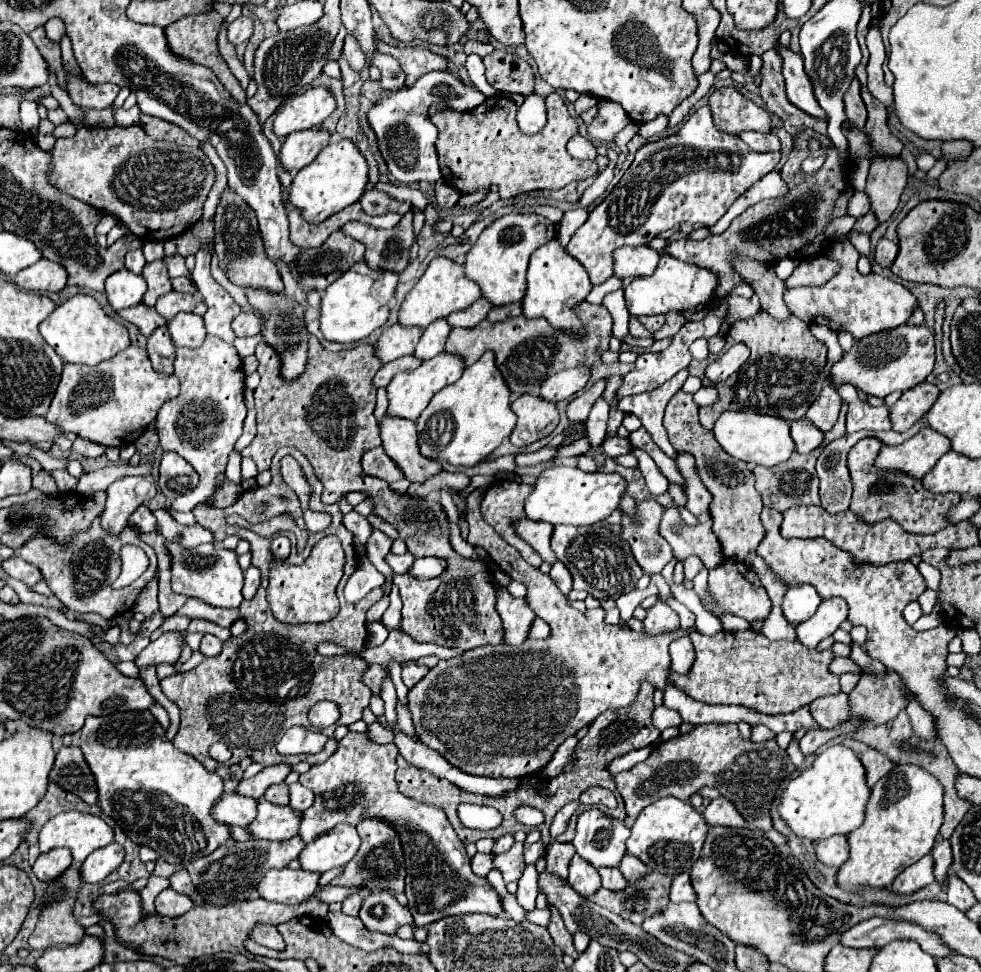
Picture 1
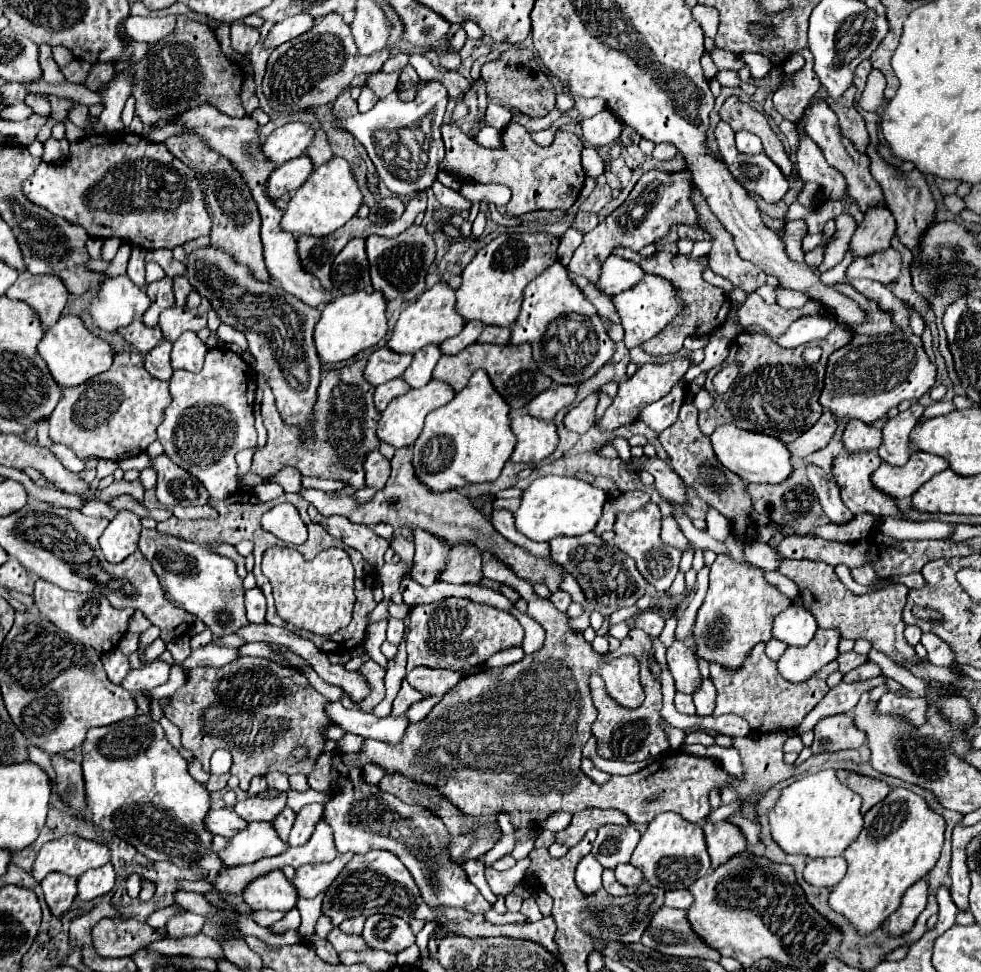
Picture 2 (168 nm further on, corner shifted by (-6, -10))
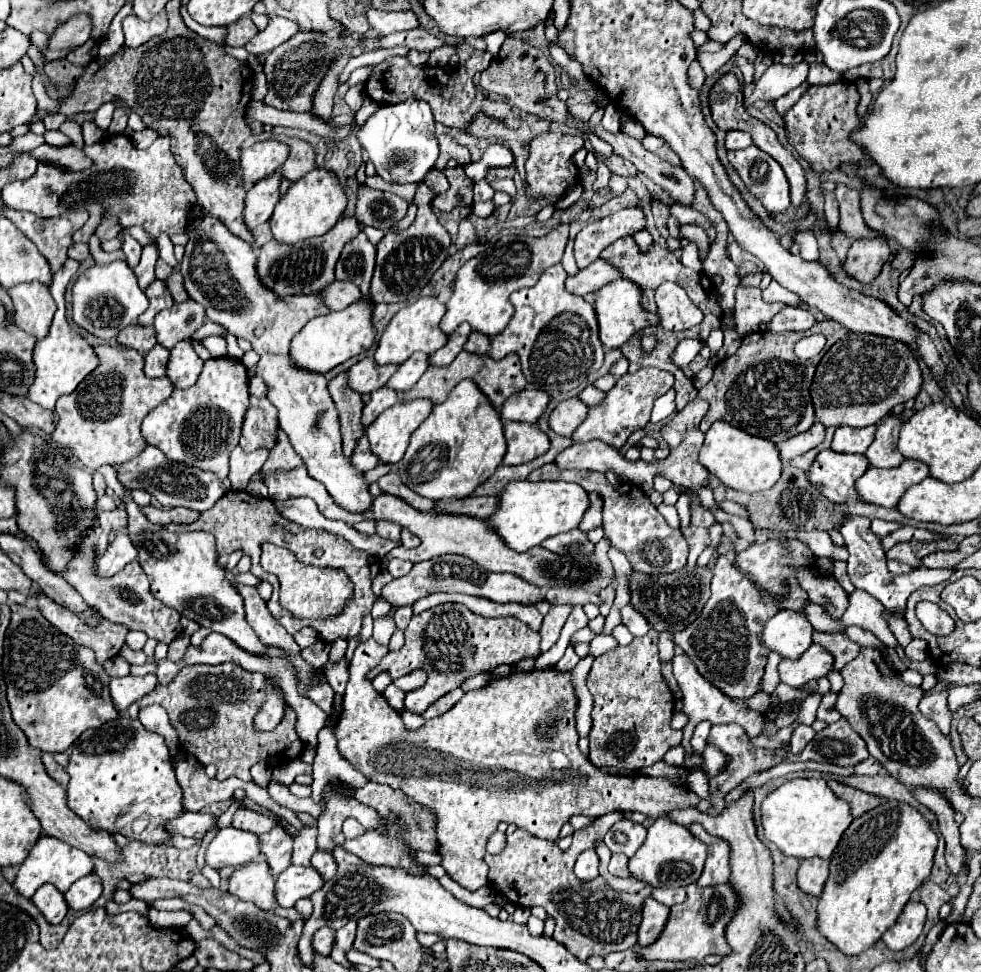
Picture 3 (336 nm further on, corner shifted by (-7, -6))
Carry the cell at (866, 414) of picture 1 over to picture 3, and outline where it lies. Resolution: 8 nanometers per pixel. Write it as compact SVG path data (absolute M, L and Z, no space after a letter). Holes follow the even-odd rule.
M839 426L831 450L835 452L849 452L849 454L865 454L875 438L875 426L865 428L851 428L851 426Z

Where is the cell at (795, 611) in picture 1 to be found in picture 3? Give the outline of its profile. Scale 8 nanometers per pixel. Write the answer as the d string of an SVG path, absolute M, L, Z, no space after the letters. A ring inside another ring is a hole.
M779 610L763 630L763 642L783 658L799 658L811 646L813 626L803 612Z

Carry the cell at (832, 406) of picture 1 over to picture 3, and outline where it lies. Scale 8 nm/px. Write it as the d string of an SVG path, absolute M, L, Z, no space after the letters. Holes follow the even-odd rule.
M815 422L807 432L793 436L785 442L779 442L777 448L779 448L779 454L783 460L791 460L791 458L801 456L801 454L809 452L811 448L819 446L823 440L825 440L825 426L821 422Z

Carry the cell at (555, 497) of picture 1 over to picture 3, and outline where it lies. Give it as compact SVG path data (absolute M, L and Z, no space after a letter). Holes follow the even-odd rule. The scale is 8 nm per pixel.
M539 480L539 482L511 482L501 498L501 506L497 510L497 516L493 520L487 520L495 530L501 534L501 538L517 552L525 552L533 546L539 546L543 540L575 530L583 518L583 514L589 508L589 496L579 484L573 482L551 482L551 480Z

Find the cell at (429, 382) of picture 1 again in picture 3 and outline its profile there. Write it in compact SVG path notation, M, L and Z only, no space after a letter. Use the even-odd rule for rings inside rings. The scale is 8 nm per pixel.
M417 398L411 402L397 402L385 410L365 430L373 454L387 464L399 462L409 446L411 434L431 414L433 406L435 404L429 398Z

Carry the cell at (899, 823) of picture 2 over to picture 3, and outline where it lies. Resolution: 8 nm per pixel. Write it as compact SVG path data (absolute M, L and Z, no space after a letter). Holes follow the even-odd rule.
M883 800L877 808L855 818L831 856L831 876L825 884L823 894L819 896L817 914L821 934L829 942L833 942L843 954L859 954L873 946L883 936L883 932L897 920L913 890L921 886L921 882L929 876L937 842L939 838L933 832L931 824L923 818L923 814L917 808L899 800Z

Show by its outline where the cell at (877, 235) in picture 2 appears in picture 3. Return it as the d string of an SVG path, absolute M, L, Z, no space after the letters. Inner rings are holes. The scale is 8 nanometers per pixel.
M877 234L877 238L855 240L849 248L845 270L861 282L871 282L881 272L881 266L889 260L889 254L891 250L883 234Z

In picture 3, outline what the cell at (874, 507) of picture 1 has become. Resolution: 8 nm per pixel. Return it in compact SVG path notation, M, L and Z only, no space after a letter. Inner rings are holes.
M821 450L809 470L813 486L831 502L845 504L857 500L855 482L869 468L867 456L863 454L841 454L833 450Z

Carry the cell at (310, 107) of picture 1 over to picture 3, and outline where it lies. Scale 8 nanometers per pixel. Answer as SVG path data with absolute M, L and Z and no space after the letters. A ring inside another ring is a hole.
M279 140L255 142L241 150L243 178L247 184L255 184L257 180L279 170L289 158L289 146Z

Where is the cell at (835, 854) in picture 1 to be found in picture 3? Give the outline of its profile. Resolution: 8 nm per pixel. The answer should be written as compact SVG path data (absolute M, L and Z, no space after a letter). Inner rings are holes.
M823 858L801 860L797 882L805 894L819 896L827 878L829 878L829 860L823 860Z

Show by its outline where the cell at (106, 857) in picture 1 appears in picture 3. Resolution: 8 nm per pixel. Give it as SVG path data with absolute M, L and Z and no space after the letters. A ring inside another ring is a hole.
M87 874L85 878L79 878L67 892L65 900L69 908L73 910L87 910L103 892L101 878L97 874Z

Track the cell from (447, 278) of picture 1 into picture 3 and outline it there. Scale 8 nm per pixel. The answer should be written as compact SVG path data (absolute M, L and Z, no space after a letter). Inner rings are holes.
M423 296L417 302L401 308L393 320L389 322L389 326L385 328L379 346L375 350L375 362L377 364L401 364L405 362L413 352L427 352L433 354L435 350L439 350L441 346L445 346L447 342L447 334L441 330L439 322L441 322L441 314L445 314L445 304L441 304L435 296Z

